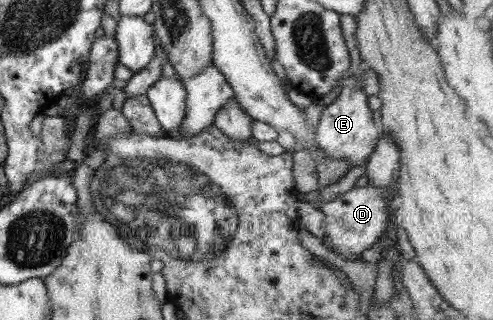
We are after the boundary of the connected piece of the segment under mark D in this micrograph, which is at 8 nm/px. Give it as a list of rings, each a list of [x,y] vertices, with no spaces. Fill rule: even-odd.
[[[369,182],[364,187],[355,186],[335,199],[322,203],[318,208],[326,215],[323,245],[326,245],[329,251],[333,251],[341,259],[362,259],[363,252],[370,249],[388,228],[390,220],[388,207],[390,203],[396,205],[398,202],[397,195],[393,201],[388,195],[394,195],[394,193],[389,193],[385,188]]]

